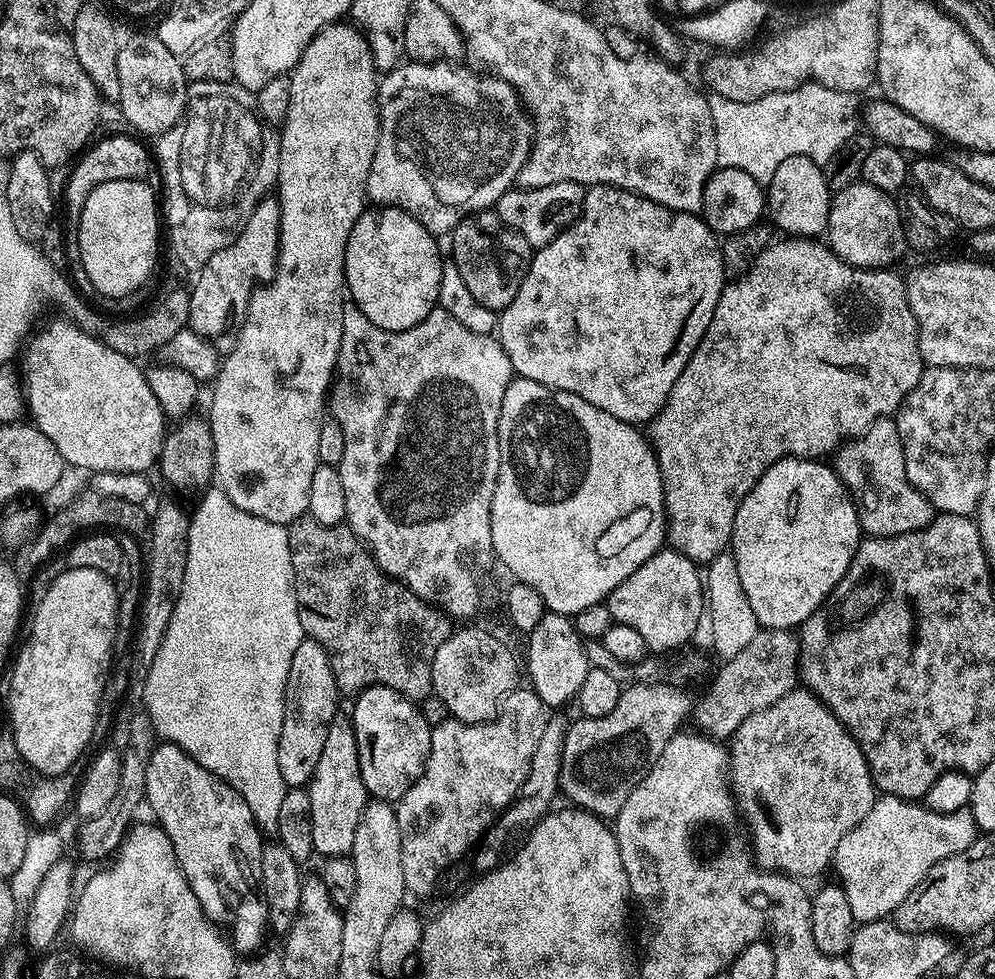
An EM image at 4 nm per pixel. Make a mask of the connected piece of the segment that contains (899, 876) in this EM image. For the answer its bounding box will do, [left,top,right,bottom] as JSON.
[831,795,978,924]

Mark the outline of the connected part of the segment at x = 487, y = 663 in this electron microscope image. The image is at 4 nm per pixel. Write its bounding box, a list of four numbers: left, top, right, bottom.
[431,626,517,724]

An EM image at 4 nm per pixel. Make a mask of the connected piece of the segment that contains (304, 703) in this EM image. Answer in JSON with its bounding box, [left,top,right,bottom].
[278,639,338,788]

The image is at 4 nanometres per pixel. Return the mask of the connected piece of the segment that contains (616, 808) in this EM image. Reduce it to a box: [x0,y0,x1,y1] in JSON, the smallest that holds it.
[558,719,659,818]

